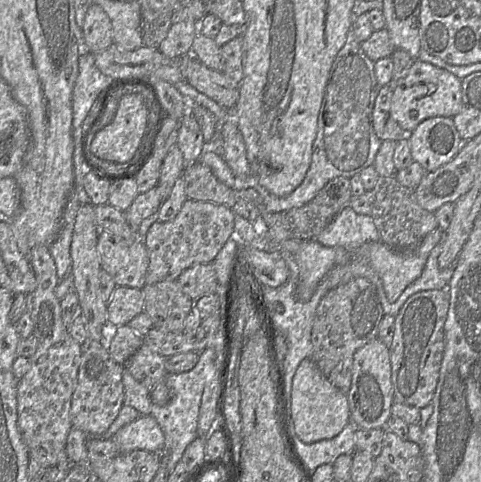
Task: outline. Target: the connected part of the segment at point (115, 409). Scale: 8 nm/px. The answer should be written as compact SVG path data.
M87 342L83 345L77 386L71 398L70 418L74 427L89 437L99 437L109 428L124 405L123 371L124 365L113 360L104 343Z

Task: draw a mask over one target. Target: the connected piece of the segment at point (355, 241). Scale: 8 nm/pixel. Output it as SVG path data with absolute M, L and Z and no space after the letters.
M348 205L315 240L323 246L342 247L353 253L364 243L380 241L380 235L370 215L358 214Z

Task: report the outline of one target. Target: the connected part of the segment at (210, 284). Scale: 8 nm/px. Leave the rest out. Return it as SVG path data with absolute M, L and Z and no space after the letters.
M212 263L196 264L184 270L176 280L192 300L218 291L217 275Z

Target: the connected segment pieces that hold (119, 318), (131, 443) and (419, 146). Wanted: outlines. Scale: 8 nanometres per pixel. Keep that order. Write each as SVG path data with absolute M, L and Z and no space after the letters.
M116 285L107 303L107 318L115 326L126 325L143 309L144 296L141 289Z
M141 415L125 425L110 439L123 453L129 453L133 450L160 452L165 442L164 433L158 422L154 417L147 415Z
M451 117L425 119L411 132L409 138L412 159L426 172L451 161L463 142Z

